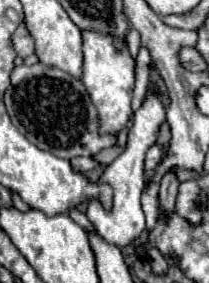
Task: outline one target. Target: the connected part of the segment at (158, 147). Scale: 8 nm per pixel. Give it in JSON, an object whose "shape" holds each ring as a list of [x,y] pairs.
{"shape":[[[154,143],[154,145],[148,149],[148,153],[146,153],[144,167],[146,167],[146,169],[154,169],[154,167],[160,163],[162,155],[164,155],[164,147],[162,147],[162,143]]]}

